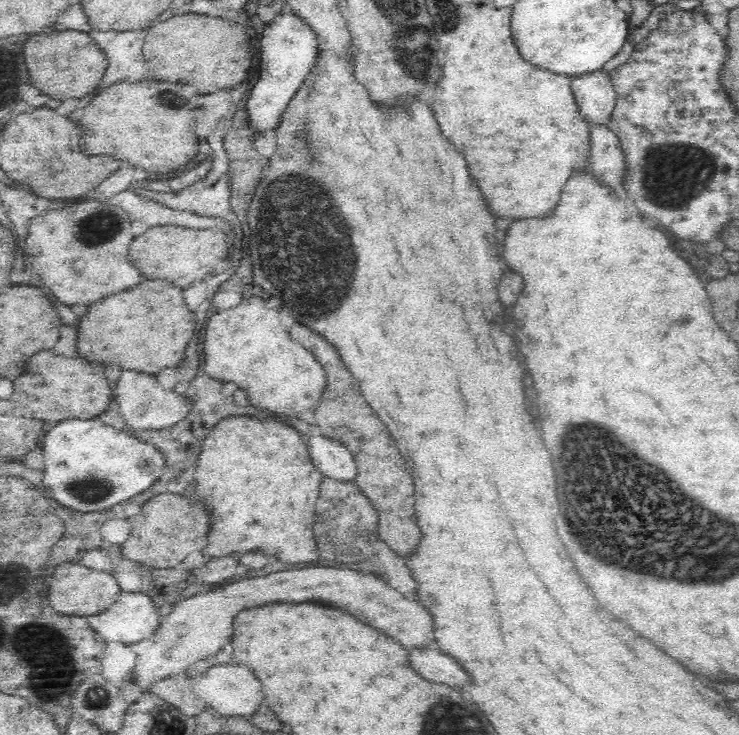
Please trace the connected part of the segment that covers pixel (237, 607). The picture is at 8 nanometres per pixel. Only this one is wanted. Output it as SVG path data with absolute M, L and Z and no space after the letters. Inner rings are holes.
M313 567L303 569L274 570L266 576L251 578L240 577L238 581L229 580L218 589L204 594L180 598L174 603L171 613L161 617L161 623L154 636L142 640L138 644L130 644L130 650L136 655L133 664L136 687L144 690L160 678L172 677L186 670L198 660L208 656L216 656L224 644L232 642L232 624L234 616L242 610L264 606L268 602L316 602L324 606L332 606L354 614L360 622L380 628L388 636L392 636L406 650L412 648L429 648L434 646L432 638L432 616L428 616L426 607L418 601L410 602L404 595L392 588L388 583L376 577L376 569L354 570L335 567Z

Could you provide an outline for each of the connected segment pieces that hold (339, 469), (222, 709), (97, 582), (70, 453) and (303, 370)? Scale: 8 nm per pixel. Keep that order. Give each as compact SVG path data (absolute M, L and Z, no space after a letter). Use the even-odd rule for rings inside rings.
M314 436L307 442L310 460L324 474L324 478L336 481L353 481L357 475L356 462L348 449L336 440Z
M232 664L212 666L200 680L196 680L193 689L214 710L230 717L244 718L244 714L254 714L264 698L262 688L260 688L260 680L256 680L256 676L252 674L252 670L248 666L232 666Z
M72 562L60 564L54 570L50 584L52 588L48 590L48 600L51 600L52 608L62 614L78 614L80 616L100 614L108 606L112 606L120 596L120 585L113 572L108 572L108 570L100 572L100 570L93 570L86 566L80 566L80 564L72 564Z
M62 420L44 436L46 496L78 512L98 512L148 490L164 474L164 453L139 438L92 420Z
M252 296L234 310L218 312L206 323L204 370L222 383L234 383L248 397L248 404L268 410L272 418L300 418L308 408L316 408L327 385L323 366L316 357L296 344L280 324L278 310L266 308L264 300Z

